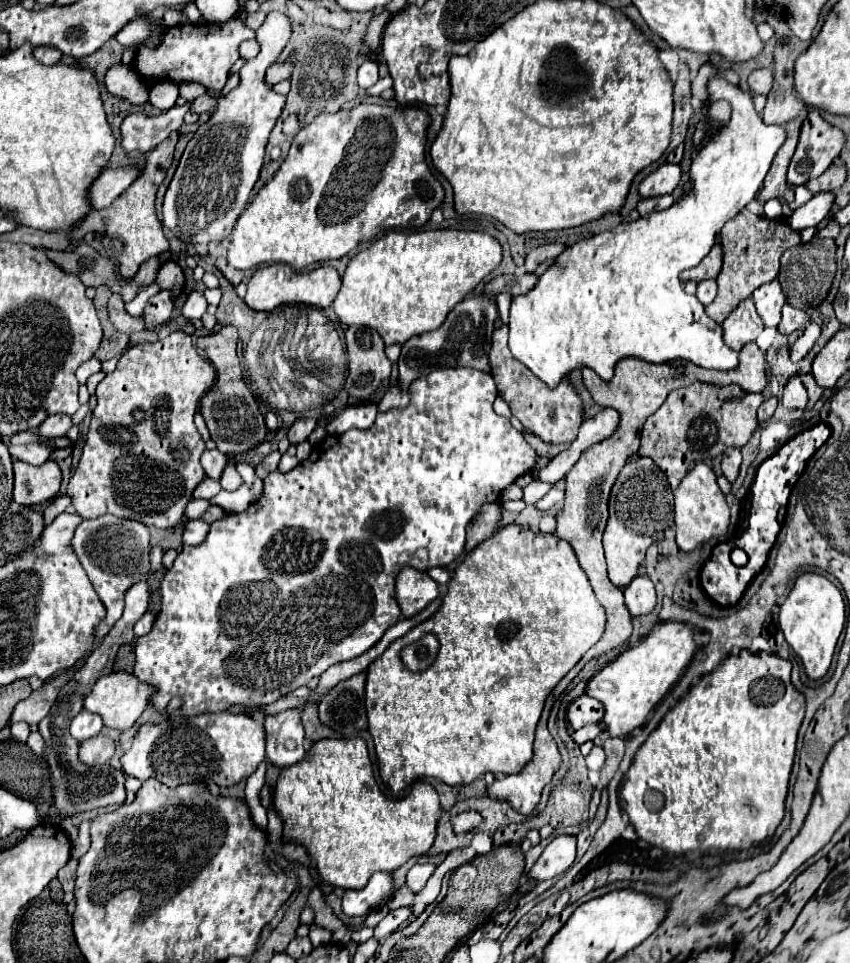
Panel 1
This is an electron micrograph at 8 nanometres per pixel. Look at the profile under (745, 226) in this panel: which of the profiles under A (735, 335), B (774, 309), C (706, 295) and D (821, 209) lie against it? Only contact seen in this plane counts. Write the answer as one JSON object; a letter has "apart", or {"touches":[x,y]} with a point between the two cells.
{"A":{"touches":[735,308]},"B":{"touches":[761,285]},"C":{"touches":[716,294]},"D":{"touches":[791,225]}}

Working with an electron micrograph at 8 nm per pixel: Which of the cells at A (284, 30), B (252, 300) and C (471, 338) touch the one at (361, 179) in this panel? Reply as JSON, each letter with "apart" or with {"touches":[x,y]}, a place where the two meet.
{"A":{"touches":[239,216]},"B":{"touches":[291,267]},"C":"apart"}

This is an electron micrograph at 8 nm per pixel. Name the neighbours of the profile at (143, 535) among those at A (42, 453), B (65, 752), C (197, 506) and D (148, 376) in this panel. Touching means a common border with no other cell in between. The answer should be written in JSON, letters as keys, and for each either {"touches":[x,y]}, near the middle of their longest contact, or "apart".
{"A":"apart","B":{"touches":[123,610]},"C":"apart","D":{"touches":[120,517]}}

